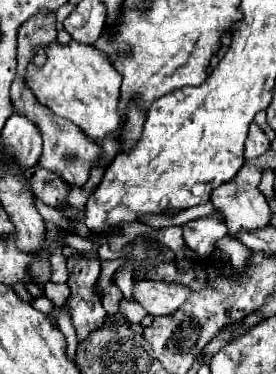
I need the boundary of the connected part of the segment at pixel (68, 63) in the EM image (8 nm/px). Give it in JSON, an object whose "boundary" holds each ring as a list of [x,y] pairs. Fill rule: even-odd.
{"boundary":[[[76,40],[68,44],[52,42],[44,46],[44,54],[44,66],[40,68],[36,64],[30,64],[24,78],[26,86],[32,90],[36,100],[48,106],[54,114],[72,120],[90,138],[104,138],[110,132],[118,130],[118,102],[122,76],[112,68],[108,56],[104,56],[104,52],[96,50],[94,46]]]}

